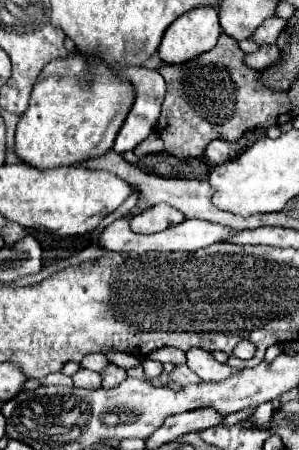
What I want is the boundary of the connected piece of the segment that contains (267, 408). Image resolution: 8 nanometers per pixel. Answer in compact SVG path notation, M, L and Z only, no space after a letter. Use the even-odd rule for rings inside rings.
M267 403L267 405L259 405L259 409L255 409L247 421L251 421L251 425L259 425L259 427L267 427L271 423L271 415L273 415L273 405Z

